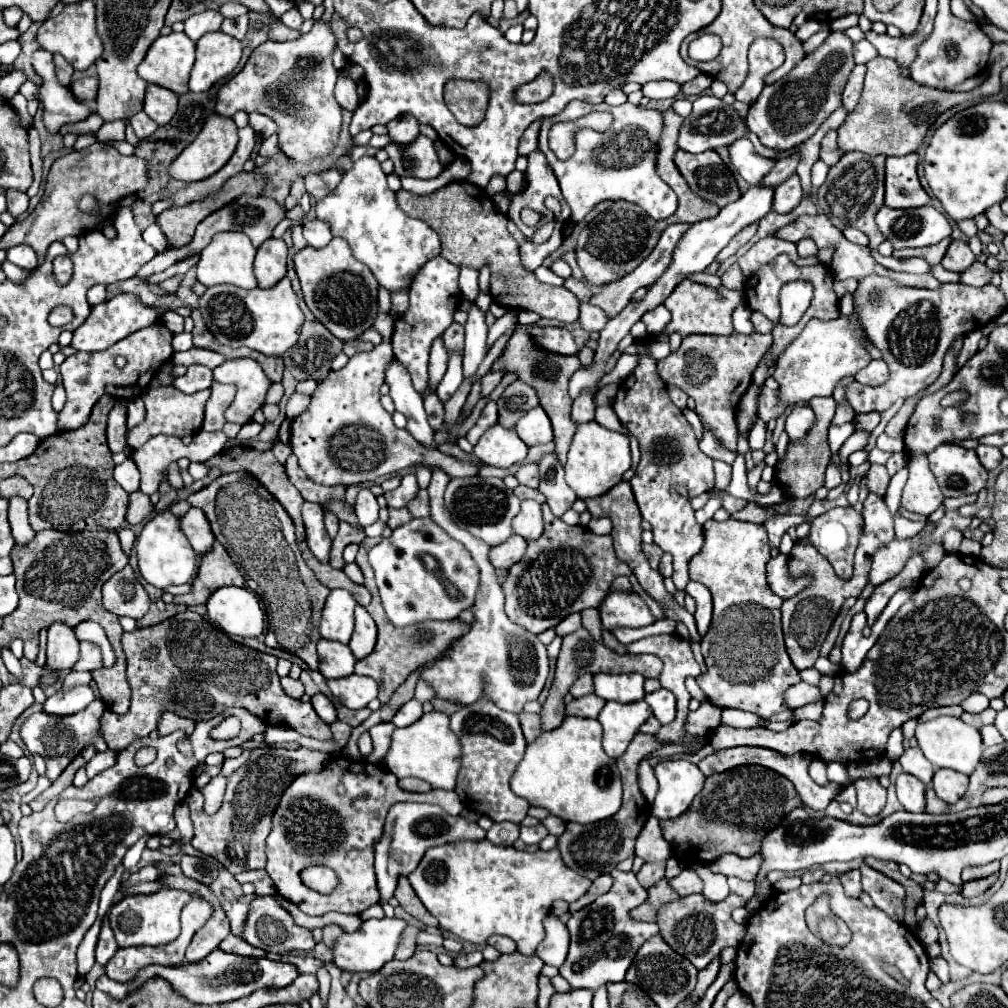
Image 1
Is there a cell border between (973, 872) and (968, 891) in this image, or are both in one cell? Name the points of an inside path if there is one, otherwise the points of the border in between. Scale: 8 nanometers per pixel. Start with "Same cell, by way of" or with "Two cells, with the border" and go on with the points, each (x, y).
Two cells, with the border (964, 883), (971, 882), (971, 880), (978, 880), (979, 878), (987, 878), (987, 876), (992, 876), (993, 874), (998, 873)

